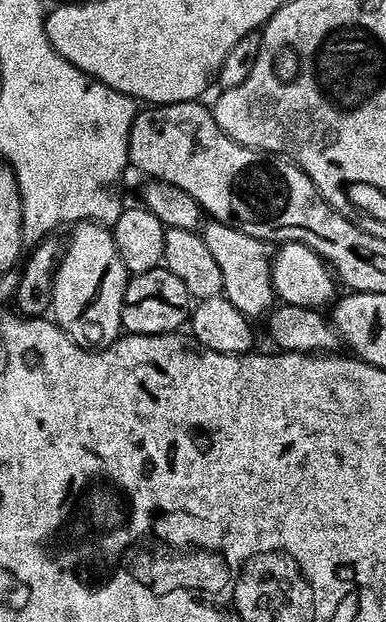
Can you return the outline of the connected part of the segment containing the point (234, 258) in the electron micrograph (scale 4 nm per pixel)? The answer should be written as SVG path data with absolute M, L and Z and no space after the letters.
M208 221L203 224L202 234L206 249L214 257L218 269L222 269L223 296L249 320L256 321L259 315L267 316L274 307L272 290L272 256L269 244L262 239L255 239L225 223Z

